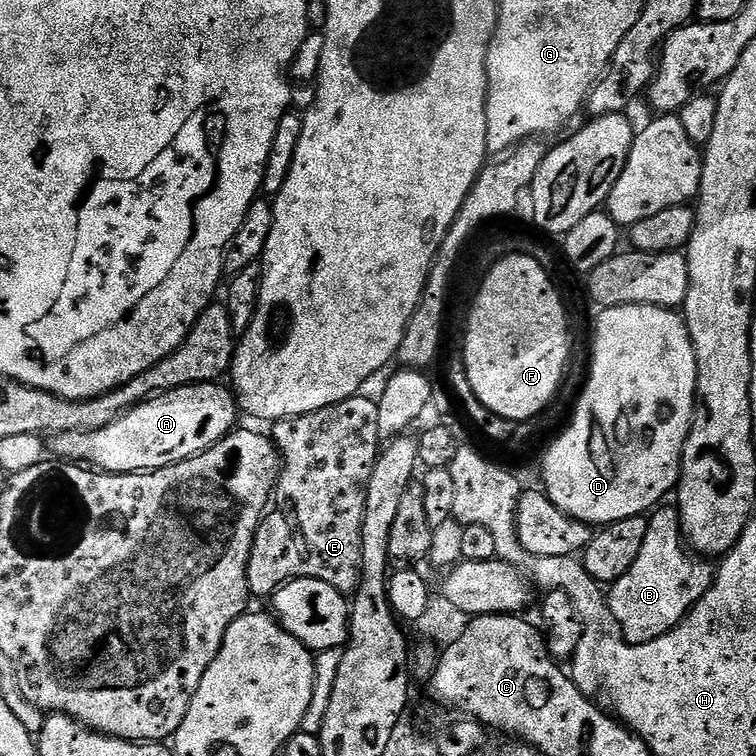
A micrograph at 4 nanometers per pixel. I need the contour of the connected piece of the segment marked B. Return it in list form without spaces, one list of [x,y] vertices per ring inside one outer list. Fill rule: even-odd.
[[[675,507],[660,508],[653,516],[647,517],[646,538],[642,538],[642,548],[638,550],[638,558],[634,558],[634,566],[622,574],[606,592],[610,614],[618,620],[622,634],[628,644],[645,644],[654,642],[654,638],[662,638],[674,626],[683,622],[693,606],[707,594],[712,585],[714,568],[707,559],[693,554],[686,547],[686,541],[680,530],[680,513]]]

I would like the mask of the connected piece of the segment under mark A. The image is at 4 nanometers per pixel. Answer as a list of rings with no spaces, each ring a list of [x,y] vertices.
[[[223,383],[191,384],[162,392],[124,412],[114,422],[102,426],[93,432],[58,432],[51,437],[50,448],[57,457],[69,462],[83,462],[101,472],[153,472],[156,468],[165,468],[205,452],[218,441],[223,440],[229,432],[237,427],[238,401],[231,387]]]

